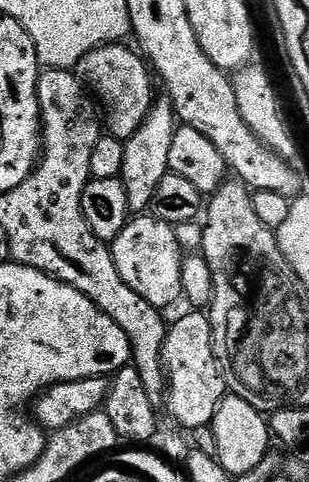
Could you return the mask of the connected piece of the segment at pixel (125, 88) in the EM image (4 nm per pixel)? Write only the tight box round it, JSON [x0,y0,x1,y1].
[75,44,155,140]

